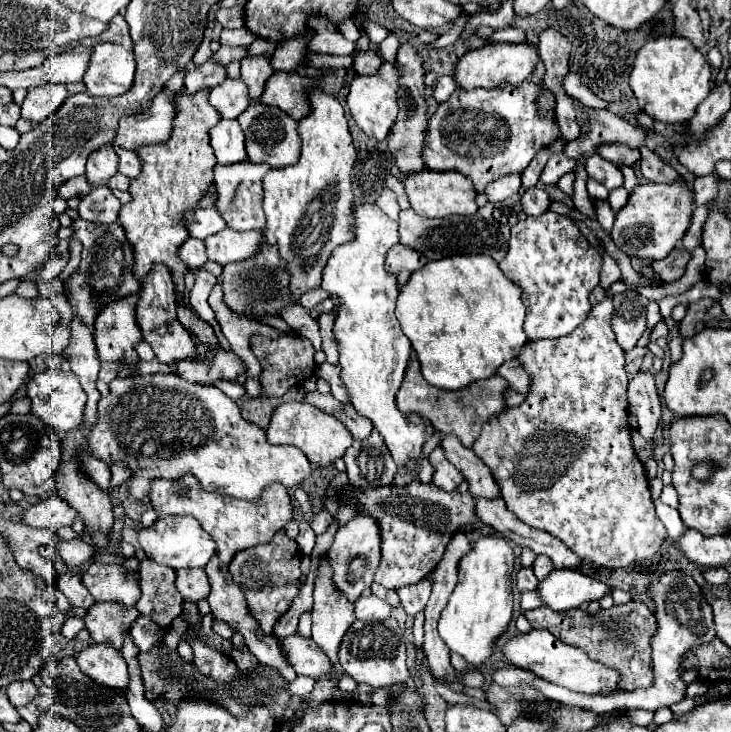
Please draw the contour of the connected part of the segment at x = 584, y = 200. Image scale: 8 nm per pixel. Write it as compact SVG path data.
M584 154L576 158L576 170L574 170L576 178L574 178L574 194L572 194L572 202L574 202L576 210L580 210L584 216L594 218L594 216L596 216L594 204L590 202L590 198L588 198L588 194L586 194L588 174L586 174L586 170L584 170L584 160L586 160Z

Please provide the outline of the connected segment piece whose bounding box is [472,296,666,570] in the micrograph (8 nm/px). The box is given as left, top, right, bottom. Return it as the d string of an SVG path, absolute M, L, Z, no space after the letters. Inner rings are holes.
M606 296L606 300L602 300L598 306L592 308L590 318L586 318L586 322L582 322L582 326L578 326L578 330L574 330L574 334L562 336L558 340L528 342L522 348L522 354L518 356L524 370L530 372L530 376L532 376L532 388L528 392L526 402L518 408L506 408L502 414L490 418L484 424L478 440L472 444L472 450L492 470L492 476L494 476L496 484L500 486L506 508L510 512L514 512L518 520L522 520L524 524L528 524L532 528L546 530L552 536L560 538L566 544L566 548L570 548L582 560L594 562L596 566L616 570L616 568L632 566L636 562L652 558L660 550L660 546L666 538L666 528L662 526L660 518L656 516L654 502L652 502L652 496L650 496L650 490L648 490L648 478L642 470L642 462L636 458L636 452L634 452L634 446L632 446L632 440L630 440L630 426L626 422L626 418L628 418L628 398L626 398L628 378L626 378L626 372L624 372L624 350L618 346L618 342L614 338L614 332L610 328L610 320L612 320L612 298Z

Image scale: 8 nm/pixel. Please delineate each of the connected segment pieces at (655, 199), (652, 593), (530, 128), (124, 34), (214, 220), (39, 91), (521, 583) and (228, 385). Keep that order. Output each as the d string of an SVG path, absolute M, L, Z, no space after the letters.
M644 184L636 186L624 208L616 212L616 222L610 232L614 244L628 256L640 260L662 260L666 258L682 240L690 226L694 212L694 198L690 186L674 184Z
M670 570L660 574L654 582L650 582L648 590L646 590L648 598L654 604L654 616L656 616L656 632L652 636L652 664L654 664L654 684L650 688L644 690L632 690L632 692L614 692L614 694L578 694L578 692L570 692L568 688L556 686L552 682L542 680L540 676L536 676L530 670L518 668L518 666L504 666L498 668L492 676L492 680L498 686L520 686L526 684L534 690L538 690L544 698L550 700L558 700L558 702L566 702L568 706L578 706L584 710L592 710L596 714L604 714L604 712L612 712L614 708L644 708L644 710L658 710L662 706L672 706L676 702L680 702L684 698L684 682L680 680L682 676L682 656L686 650L690 650L692 646L702 644L704 640L712 640L714 634L714 622L712 622L712 610L710 604L706 602L700 586L686 576L680 570Z
M522 82L520 86L504 84L504 86L498 86L498 88L490 88L490 90L486 90L486 88L474 88L474 90L456 88L454 94L452 94L446 102L442 102L442 104L438 106L438 110L434 112L434 116L430 118L428 132L426 132L426 140L424 140L424 162L426 162L426 166L428 166L430 170L458 170L458 172L466 174L466 176L474 182L476 192L484 192L484 188L486 188L492 180L496 180L498 176L502 176L502 174L522 172L522 170L530 164L530 160L536 156L536 152L540 152L548 142L552 142L552 140L558 138L558 126L556 126L556 122L554 122L554 114L550 114L550 118L538 118L536 106L534 106L536 94L538 94L538 84L532 84L532 82Z
M118 14L118 16L114 16L114 18L110 20L110 24L108 24L108 30L106 30L106 32L102 32L100 36L84 38L82 42L78 42L78 44L70 44L70 46L66 46L66 48L62 48L62 50L70 50L70 48L76 48L76 46L96 46L96 44L102 44L102 42L122 44L122 46L126 46L128 50L132 50L132 48L134 48L134 42L132 42L132 38L130 38L128 24L126 24L124 16L120 16L120 14Z
M198 208L194 214L186 214L186 228L190 230L192 238L208 238L222 228L226 228L224 218L214 208Z
M46 84L38 88L28 88L22 102L22 118L32 122L48 120L68 98L68 90L62 84Z
M522 568L518 572L518 580L516 580L516 586L520 592L526 592L526 590L534 590L538 584L538 578L534 576L532 568Z
M216 380L214 382L216 388L220 388L222 392L226 392L232 400L240 400L244 396L244 386L240 386L236 380Z

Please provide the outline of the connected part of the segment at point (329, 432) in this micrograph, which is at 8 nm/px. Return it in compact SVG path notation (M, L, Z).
M288 402L288 404L278 406L266 430L266 438L270 444L292 444L300 448L308 456L308 460L318 466L326 466L342 458L354 440L350 432L346 432L346 428L336 418L310 406L308 402Z

